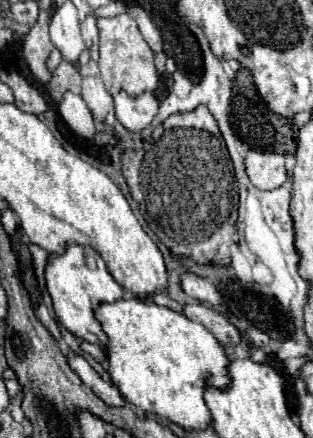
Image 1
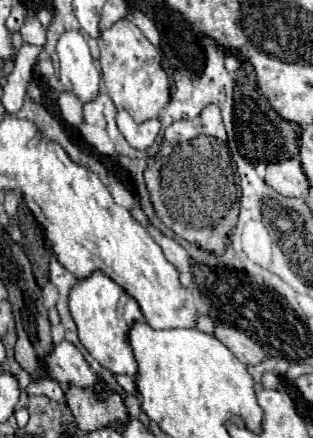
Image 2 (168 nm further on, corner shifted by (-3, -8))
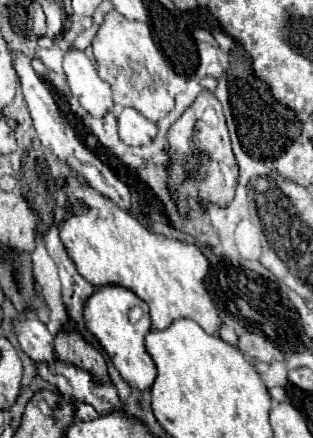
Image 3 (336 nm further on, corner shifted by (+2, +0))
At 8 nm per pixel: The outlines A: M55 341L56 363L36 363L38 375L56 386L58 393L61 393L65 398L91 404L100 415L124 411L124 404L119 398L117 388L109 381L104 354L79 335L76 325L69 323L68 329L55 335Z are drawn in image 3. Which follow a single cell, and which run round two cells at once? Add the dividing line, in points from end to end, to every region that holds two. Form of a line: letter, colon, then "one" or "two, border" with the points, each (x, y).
A: two, border (57, 359), (84, 369), (95, 382), (108, 381)

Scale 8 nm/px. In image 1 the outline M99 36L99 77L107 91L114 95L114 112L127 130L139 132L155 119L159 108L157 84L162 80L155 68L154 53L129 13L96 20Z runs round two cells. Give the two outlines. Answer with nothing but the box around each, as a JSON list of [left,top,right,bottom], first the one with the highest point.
[[96,13,162,96],[114,91,159,132]]

